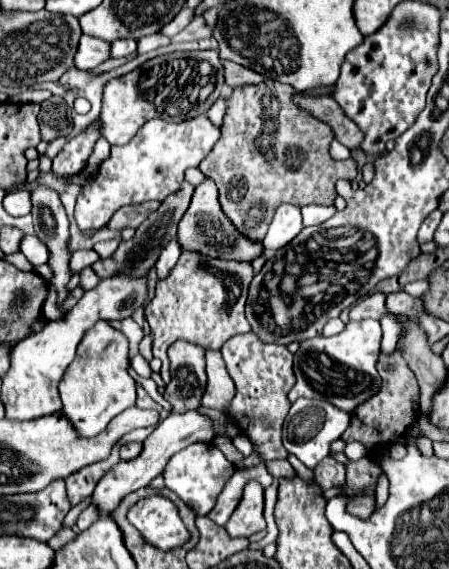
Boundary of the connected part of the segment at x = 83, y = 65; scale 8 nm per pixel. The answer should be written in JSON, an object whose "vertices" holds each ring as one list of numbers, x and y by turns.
{"vertices":[[83,35,79,41,79,49,75,53,75,67,77,69,93,69,97,65,101,65,109,53,109,43,107,41,99,41,95,37,87,37]]}

